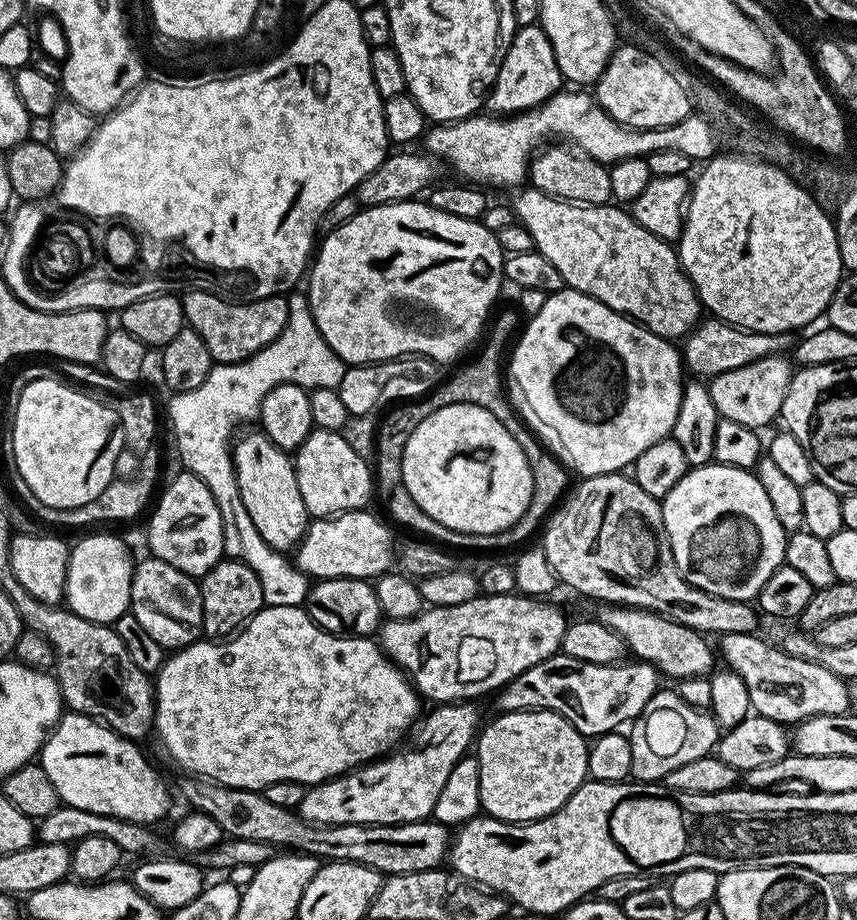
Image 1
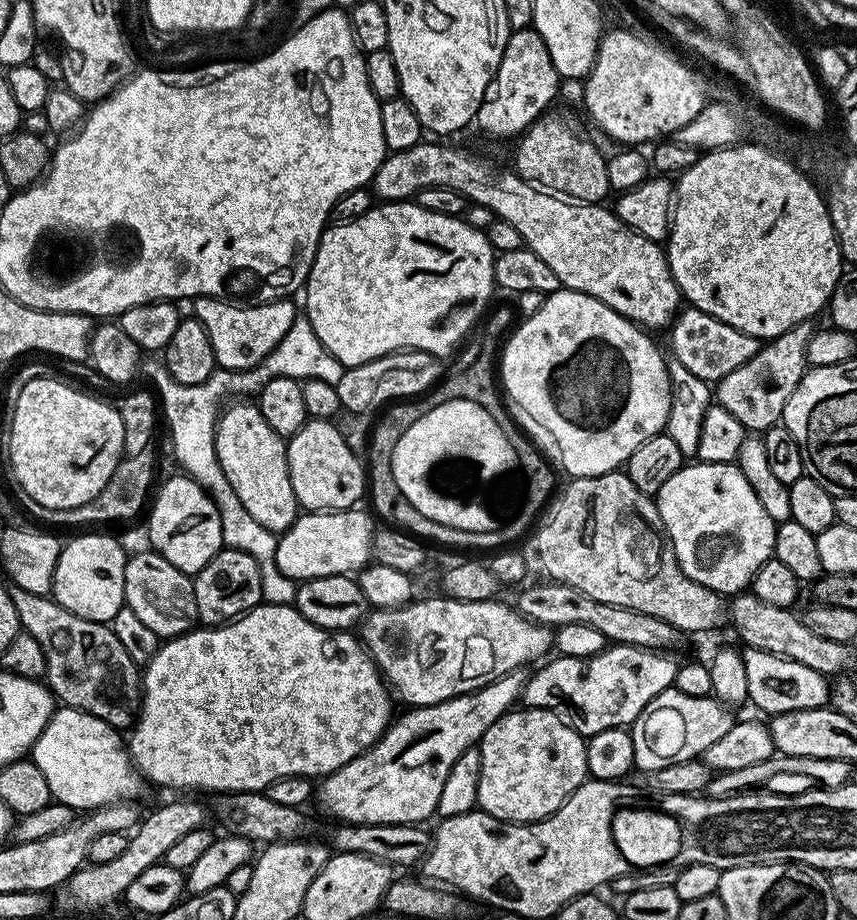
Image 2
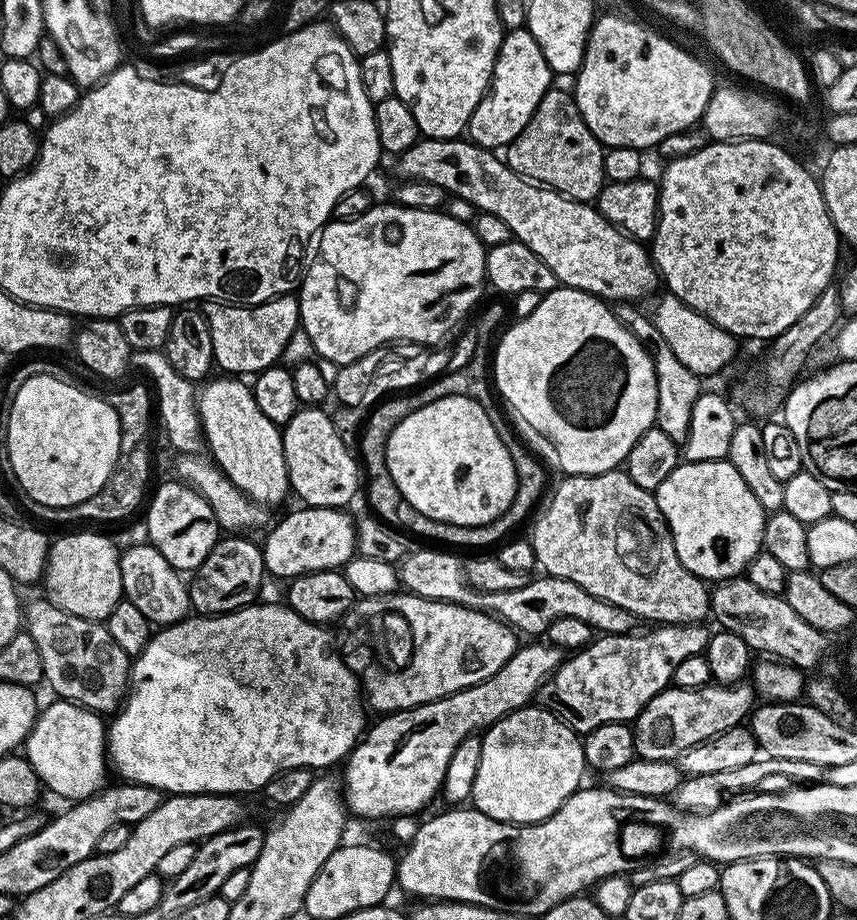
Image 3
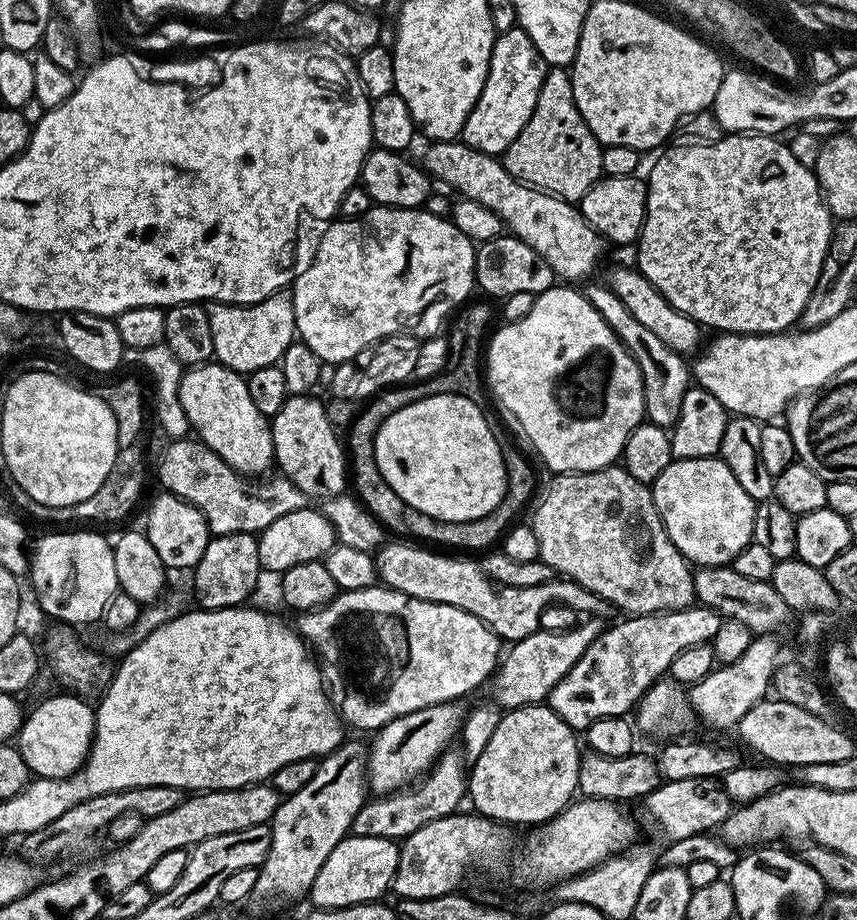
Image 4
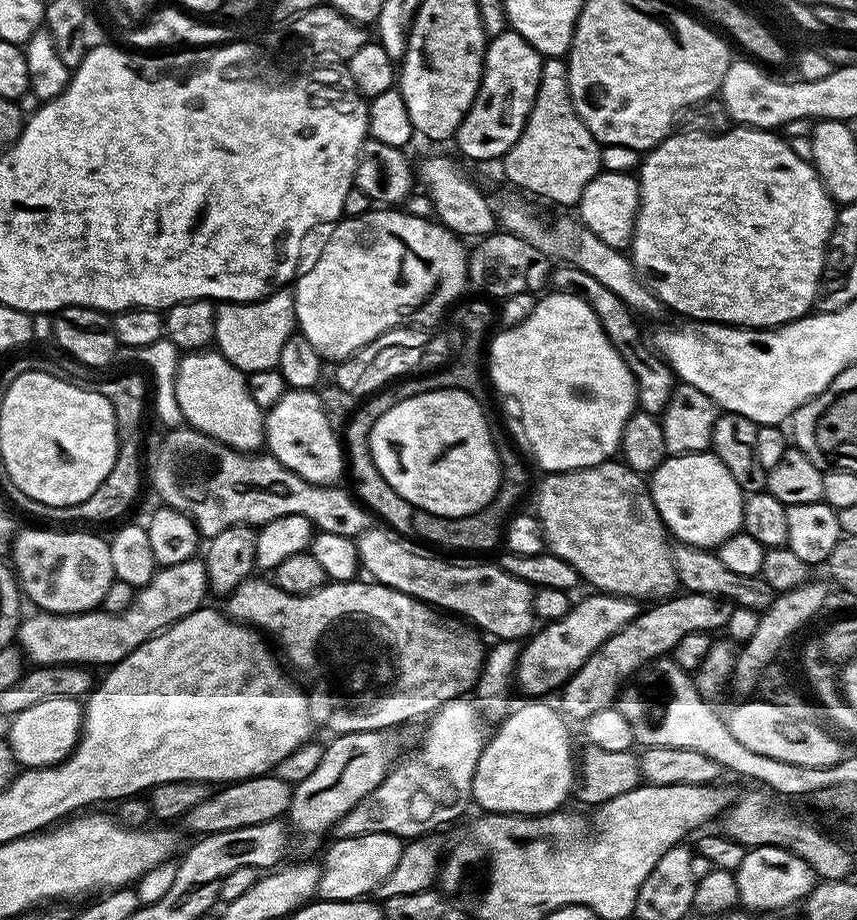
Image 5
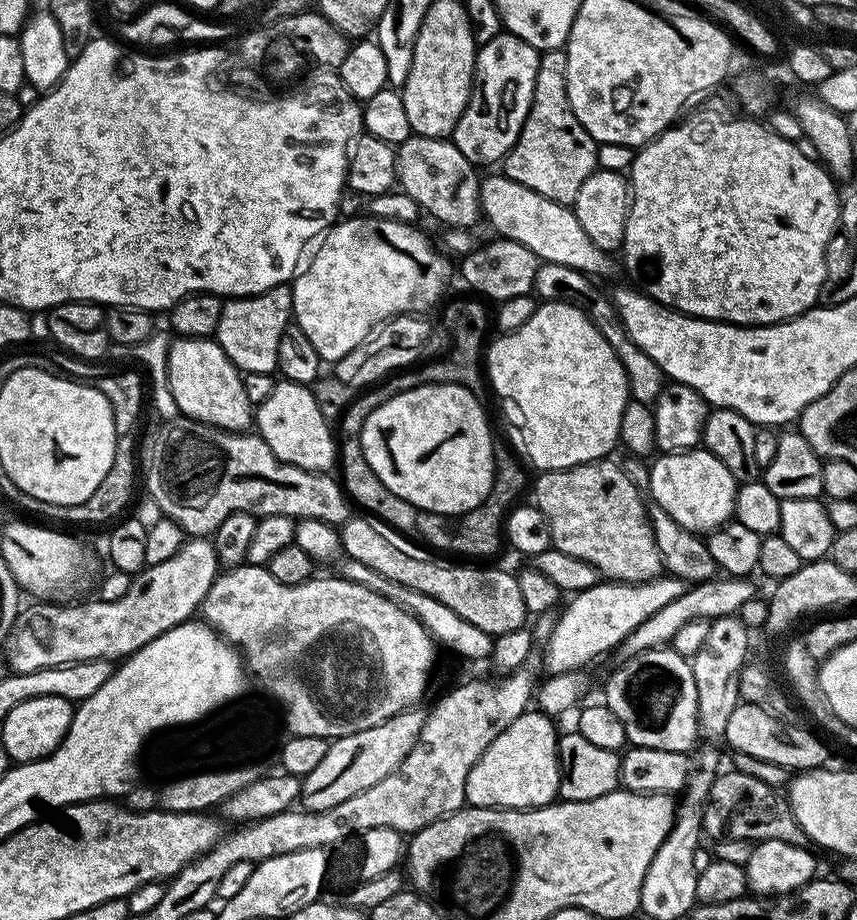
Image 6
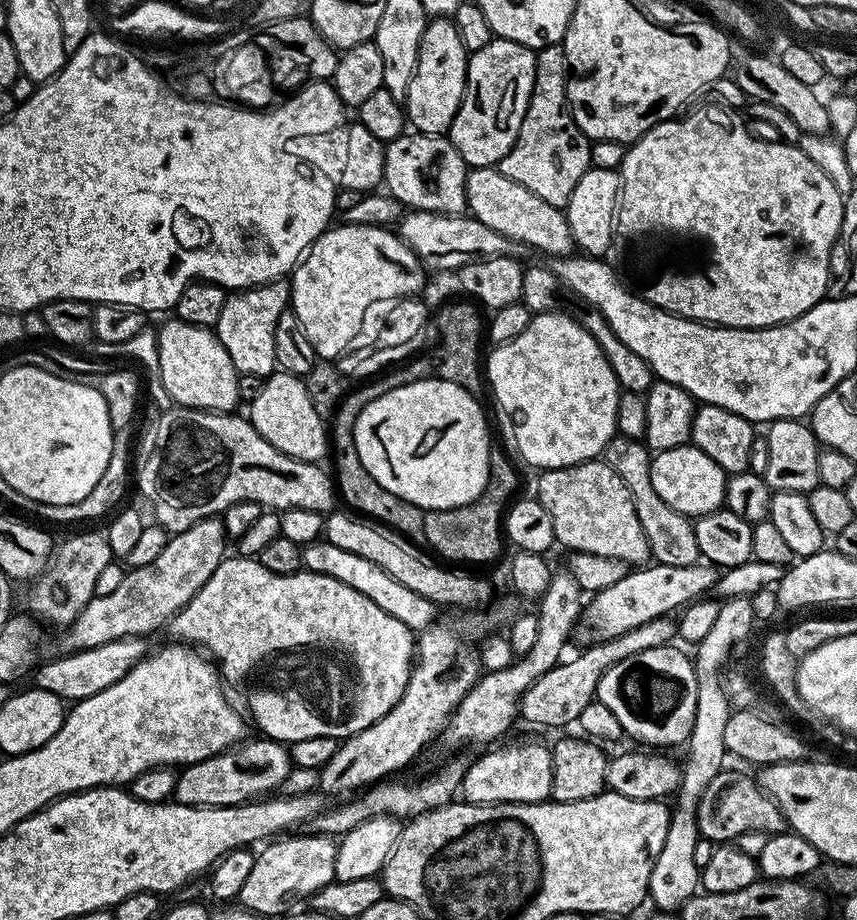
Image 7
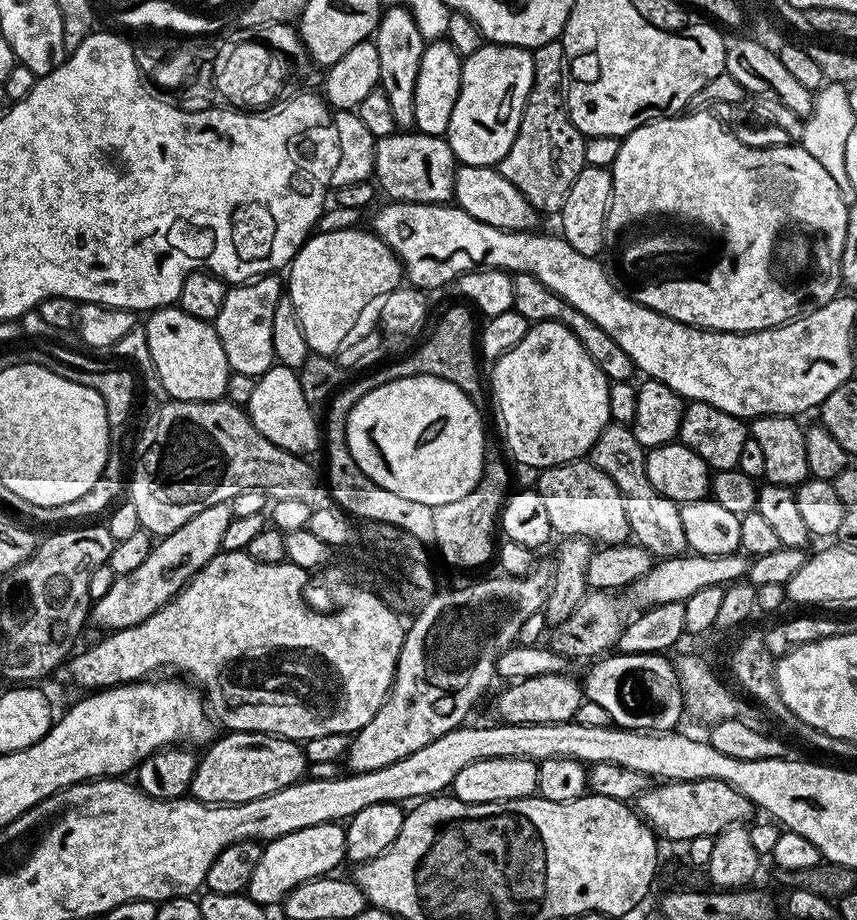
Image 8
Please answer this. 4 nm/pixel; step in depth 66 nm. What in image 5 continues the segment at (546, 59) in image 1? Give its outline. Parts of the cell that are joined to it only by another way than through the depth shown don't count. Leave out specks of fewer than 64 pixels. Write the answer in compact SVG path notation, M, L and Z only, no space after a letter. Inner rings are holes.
M509 30L487 41L478 94L454 137L462 155L472 160L499 161L514 146L536 97L541 63L540 53L517 32Z

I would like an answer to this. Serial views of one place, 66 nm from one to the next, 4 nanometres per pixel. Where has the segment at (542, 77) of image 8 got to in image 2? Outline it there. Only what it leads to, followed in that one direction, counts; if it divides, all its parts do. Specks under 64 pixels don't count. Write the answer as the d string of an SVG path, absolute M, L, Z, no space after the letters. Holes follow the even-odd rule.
M549 110L538 117L536 123L519 137L514 171L542 192L582 204L599 204L607 201L610 195L610 178L606 178L608 162L605 153L600 153L575 124L575 118L568 112Z

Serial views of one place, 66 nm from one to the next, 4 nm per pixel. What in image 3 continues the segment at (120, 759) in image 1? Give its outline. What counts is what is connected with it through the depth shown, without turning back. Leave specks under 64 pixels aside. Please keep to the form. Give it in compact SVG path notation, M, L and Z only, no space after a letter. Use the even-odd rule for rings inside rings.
M53 699L53 704L48 709L41 711L36 718L36 724L26 741L26 755L30 766L38 774L41 785L48 788L56 796L65 796L68 802L87 800L89 796L96 795L105 787L104 764L106 768L106 724L97 713L73 704L70 700Z

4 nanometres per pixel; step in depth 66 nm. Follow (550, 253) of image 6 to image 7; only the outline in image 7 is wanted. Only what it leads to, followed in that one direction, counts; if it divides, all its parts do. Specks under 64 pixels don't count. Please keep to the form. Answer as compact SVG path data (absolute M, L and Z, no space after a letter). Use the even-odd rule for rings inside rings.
M495 167L472 168L466 178L467 211L473 220L482 222L482 226L490 226L498 234L517 245L529 244L551 258L563 258L573 251L574 241L563 211L550 202L542 202L538 194L530 194L526 186L518 186L518 182L510 182Z

